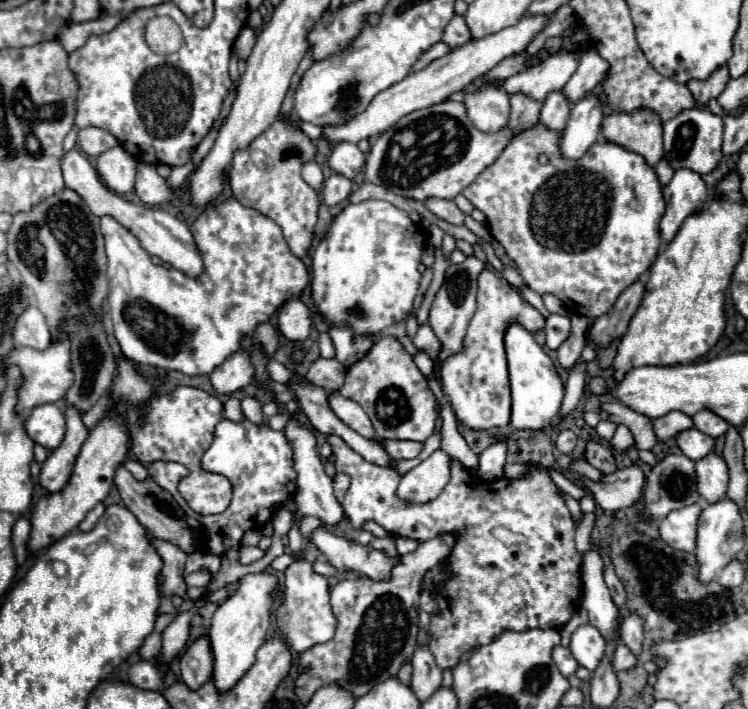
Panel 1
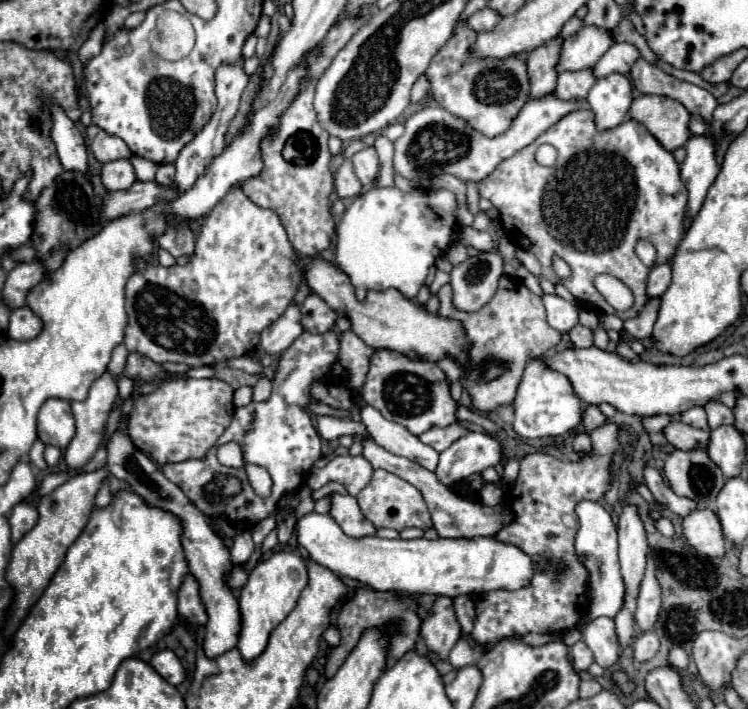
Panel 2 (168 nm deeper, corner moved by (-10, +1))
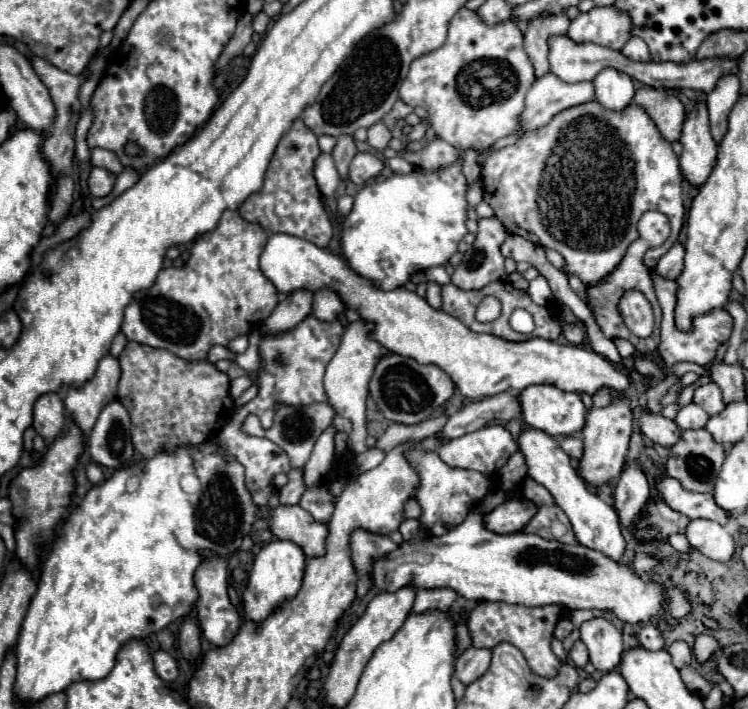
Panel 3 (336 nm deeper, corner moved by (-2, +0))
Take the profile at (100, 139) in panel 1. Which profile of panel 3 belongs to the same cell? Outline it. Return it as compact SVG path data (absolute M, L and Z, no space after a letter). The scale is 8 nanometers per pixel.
M92 149L92 165L108 169L108 171L112 171L116 175L122 171L122 163L108 149Z

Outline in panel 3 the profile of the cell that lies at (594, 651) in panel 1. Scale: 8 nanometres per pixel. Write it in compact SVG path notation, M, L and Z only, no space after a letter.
M594 617L584 621L580 627L582 643L590 653L590 663L602 671L612 671L622 659L622 635L620 631L606 621L604 617Z

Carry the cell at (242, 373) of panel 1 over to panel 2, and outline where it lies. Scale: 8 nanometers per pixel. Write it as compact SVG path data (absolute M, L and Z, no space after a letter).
M290 304L286 308L286 312L274 324L270 324L268 328L262 330L260 346L268 354L274 354L274 356L284 352L304 332L304 328L300 324L300 318L302 318L300 306L298 304Z

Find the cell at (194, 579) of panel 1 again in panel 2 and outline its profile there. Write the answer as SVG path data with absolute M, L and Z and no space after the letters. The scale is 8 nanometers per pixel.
M244 530L242 534L238 534L234 540L232 540L232 562L234 565L244 564L254 552L254 542L252 542L252 536L248 530Z

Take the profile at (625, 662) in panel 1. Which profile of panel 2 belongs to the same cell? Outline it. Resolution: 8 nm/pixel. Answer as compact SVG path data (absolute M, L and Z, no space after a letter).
M644 632L644 636L640 636L634 644L634 658L640 662L652 660L656 656L658 648L660 648L658 636L654 632Z

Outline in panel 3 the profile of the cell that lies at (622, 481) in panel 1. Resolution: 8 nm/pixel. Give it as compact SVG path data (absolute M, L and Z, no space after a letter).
M660 477L656 481L656 491L660 495L660 499L664 499L664 503L690 517L690 519L696 519L696 517L704 517L704 519L712 519L720 525L728 523L728 515L726 511L722 511L712 493L692 493L692 491L686 491L682 489L682 485L678 481L674 481L672 477Z

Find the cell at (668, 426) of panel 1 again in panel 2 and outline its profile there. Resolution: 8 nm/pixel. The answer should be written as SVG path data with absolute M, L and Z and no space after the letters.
M696 406L696 408L690 408L682 414L682 422L684 424L690 424L694 428L702 428L702 430L708 430L708 422L706 422L706 412L702 406Z

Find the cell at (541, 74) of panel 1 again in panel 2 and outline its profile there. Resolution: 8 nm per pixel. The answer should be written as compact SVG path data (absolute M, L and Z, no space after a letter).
M582 26L576 34L564 40L558 72L592 68L614 42L616 40L610 30L600 26Z

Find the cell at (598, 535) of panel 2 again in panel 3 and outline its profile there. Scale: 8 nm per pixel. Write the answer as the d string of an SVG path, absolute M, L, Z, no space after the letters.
M526 427L518 439L518 447L526 457L528 477L542 483L552 493L554 501L568 515L576 541L588 549L606 553L606 557L610 557L612 561L618 561L624 553L626 541L622 537L622 529L620 529L616 511L586 487L586 483L576 475L574 467L570 465L570 457L560 449L560 445L554 441L554 437L550 437L544 431Z

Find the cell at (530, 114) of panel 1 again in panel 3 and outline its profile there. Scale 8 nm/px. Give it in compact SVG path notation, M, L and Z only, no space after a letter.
M566 13L538 17L528 23L528 31L524 35L524 49L534 65L536 79L544 77L550 71L548 39L556 37L556 35L564 35L568 31L568 25L570 25L570 21L568 21Z

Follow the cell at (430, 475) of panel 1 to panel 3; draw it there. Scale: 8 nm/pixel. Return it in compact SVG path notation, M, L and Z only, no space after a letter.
M490 425L446 441L436 453L450 467L474 469L478 473L492 475L504 467L516 449L518 445L504 427Z

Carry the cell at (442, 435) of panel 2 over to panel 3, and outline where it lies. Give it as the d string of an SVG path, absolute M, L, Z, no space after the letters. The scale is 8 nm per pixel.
M500 393L494 397L488 397L484 401L468 403L458 413L450 415L448 423L436 433L438 439L450 441L456 437L462 437L466 433L478 431L490 421L510 421L514 417L520 417L520 405L516 401L516 395Z

